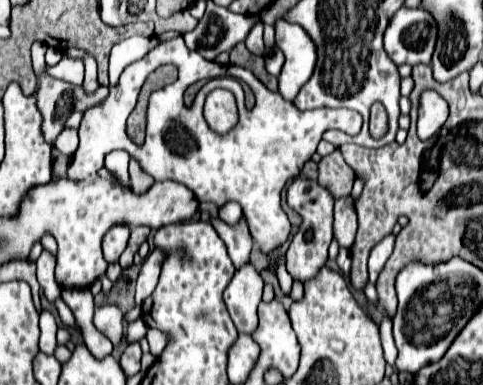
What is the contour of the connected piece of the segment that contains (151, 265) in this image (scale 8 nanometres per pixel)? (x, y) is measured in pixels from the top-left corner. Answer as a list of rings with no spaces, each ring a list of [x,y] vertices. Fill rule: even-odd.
[[[152,249],[148,259],[142,263],[142,269],[136,281],[136,305],[142,305],[144,299],[154,291],[158,283],[158,271],[160,271],[162,259],[164,259],[164,251]]]

